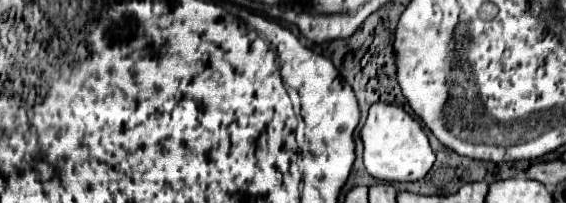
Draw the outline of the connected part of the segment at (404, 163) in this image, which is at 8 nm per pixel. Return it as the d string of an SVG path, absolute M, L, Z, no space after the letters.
M385 103L371 105L369 117L361 129L361 139L365 145L363 161L367 173L387 183L419 181L429 173L435 161L435 153L431 151L427 135L421 129L419 121L415 121L409 113L405 113L397 105L385 105Z

